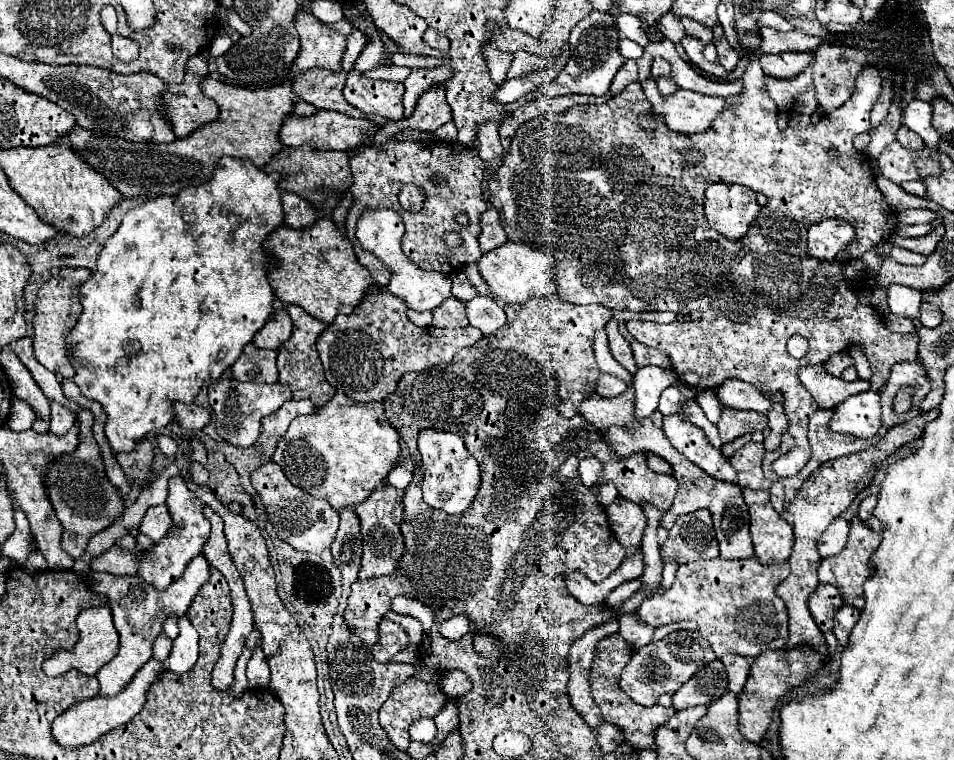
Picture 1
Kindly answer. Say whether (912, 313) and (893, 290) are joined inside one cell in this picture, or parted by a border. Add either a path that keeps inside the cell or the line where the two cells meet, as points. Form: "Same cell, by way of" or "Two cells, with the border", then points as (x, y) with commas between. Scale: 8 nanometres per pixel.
Same cell, by way of (912, 312)

